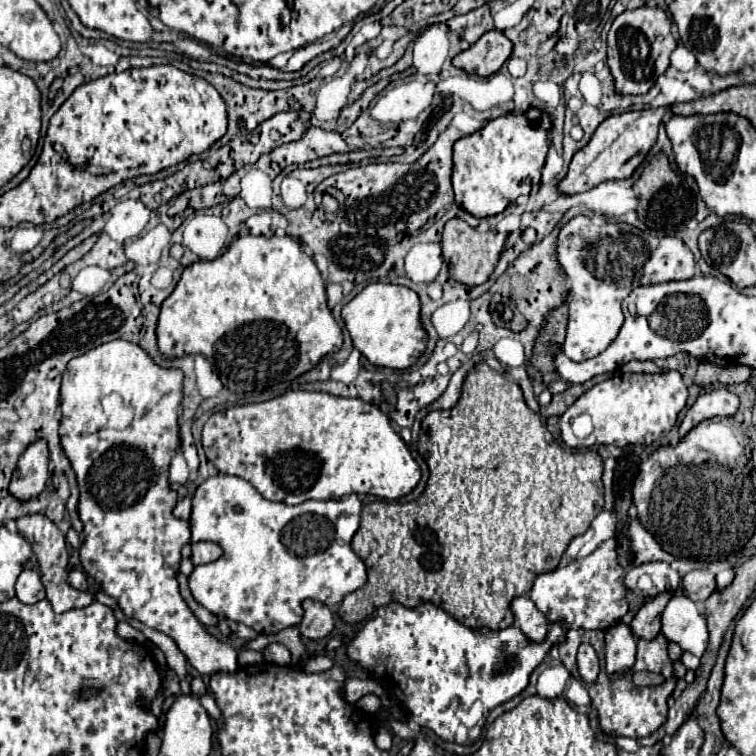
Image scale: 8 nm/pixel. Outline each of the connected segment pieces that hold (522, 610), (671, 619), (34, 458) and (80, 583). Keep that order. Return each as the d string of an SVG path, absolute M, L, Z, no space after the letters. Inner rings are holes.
M519 596L511 602L511 612L515 616L515 626L521 628L521 632L533 640L533 642L543 642L547 636L547 618L541 614L529 596Z
M674 596L667 603L661 619L661 632L683 650L701 658L707 649L708 630L702 604L688 597Z
M37 440L33 442L23 456L19 458L17 472L11 478L9 492L21 502L27 502L35 496L39 496L47 484L49 478L49 452L47 452L47 442Z
M71 570L69 572L69 584L75 588L75 590L87 590L87 578L81 570Z

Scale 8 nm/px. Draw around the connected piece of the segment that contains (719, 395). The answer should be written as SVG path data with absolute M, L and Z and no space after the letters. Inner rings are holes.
M717 388L711 392L705 392L703 396L697 398L697 402L687 410L681 426L679 426L679 436L683 438L685 434L691 432L691 428L695 428L699 422L713 418L713 416L733 416L737 412L739 406L739 398L725 390L725 388Z

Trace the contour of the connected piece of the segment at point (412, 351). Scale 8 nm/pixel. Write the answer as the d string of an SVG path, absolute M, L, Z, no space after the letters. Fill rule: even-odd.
M369 284L349 304L343 306L343 320L353 346L375 366L405 370L417 364L427 346L427 332L421 322L419 294L407 286Z

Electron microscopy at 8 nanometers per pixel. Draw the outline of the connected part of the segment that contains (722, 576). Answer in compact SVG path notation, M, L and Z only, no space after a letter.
M727 568L727 570L721 570L719 574L717 574L717 586L715 586L715 592L721 592L723 588L727 588L731 582L733 582L733 578L735 578L735 572L733 572L733 568Z

